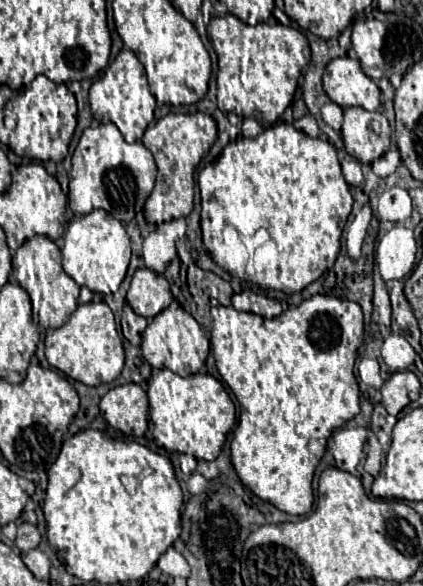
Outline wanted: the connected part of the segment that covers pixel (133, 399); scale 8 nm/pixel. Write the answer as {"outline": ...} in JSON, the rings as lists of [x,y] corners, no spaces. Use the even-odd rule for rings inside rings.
{"outline":[[[136,383],[110,389],[100,401],[102,417],[128,437],[142,437],[148,427],[148,397]]]}

